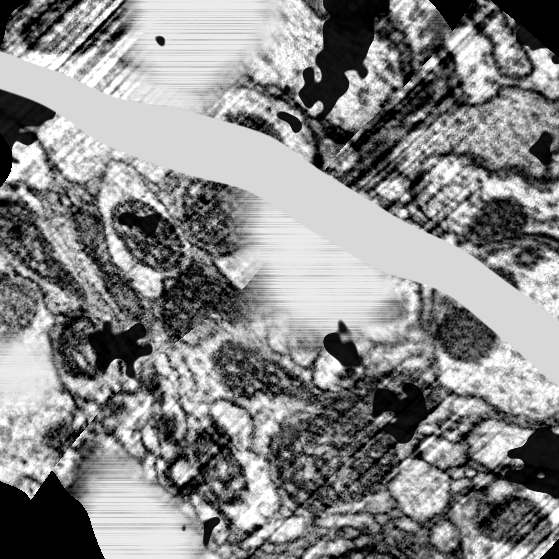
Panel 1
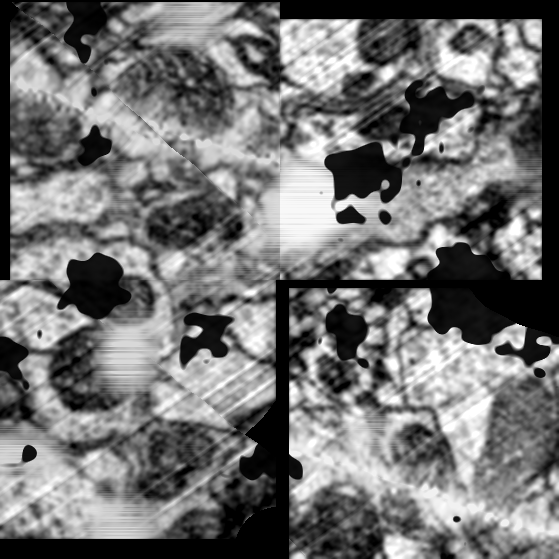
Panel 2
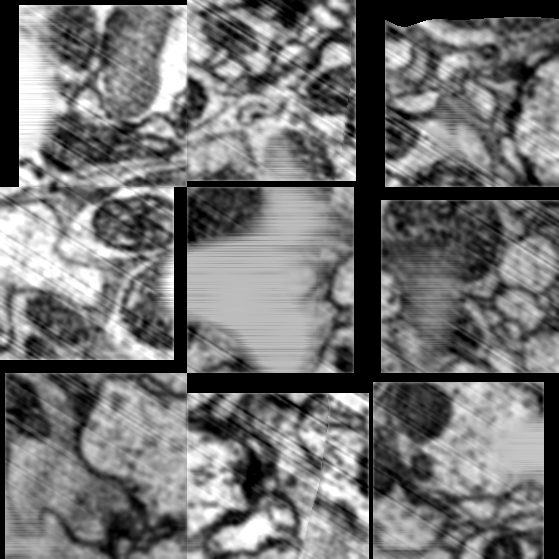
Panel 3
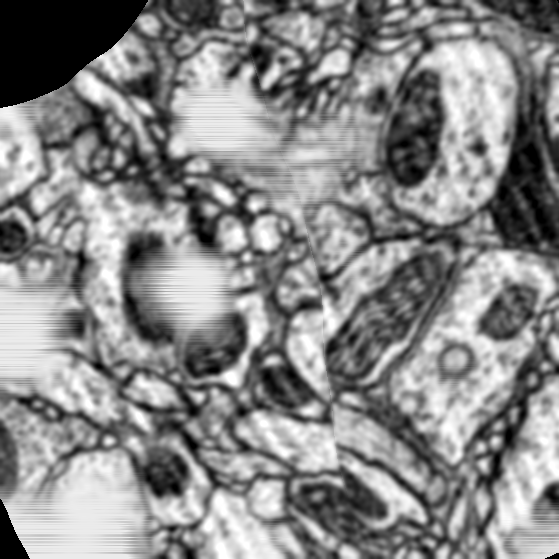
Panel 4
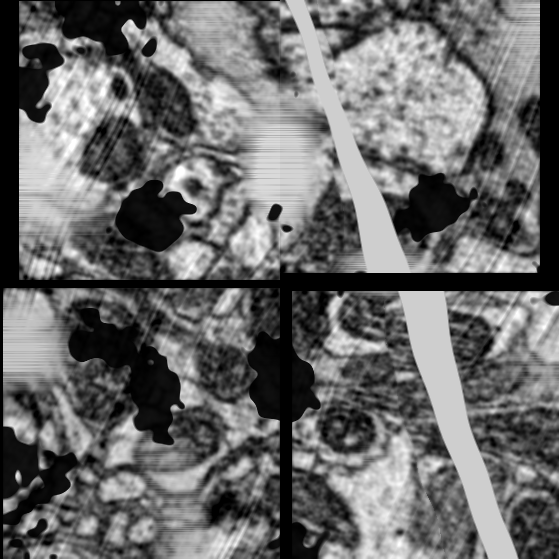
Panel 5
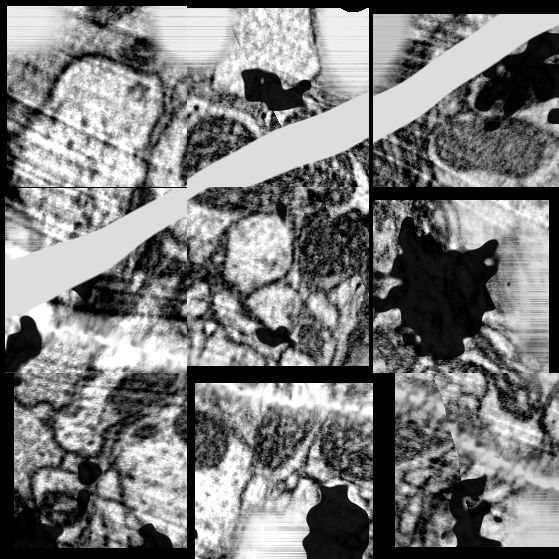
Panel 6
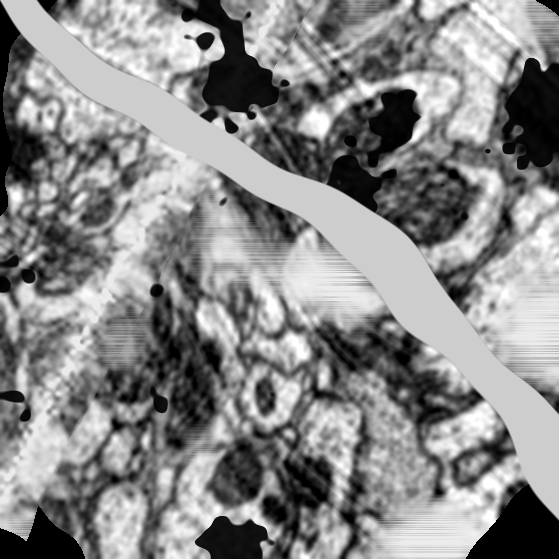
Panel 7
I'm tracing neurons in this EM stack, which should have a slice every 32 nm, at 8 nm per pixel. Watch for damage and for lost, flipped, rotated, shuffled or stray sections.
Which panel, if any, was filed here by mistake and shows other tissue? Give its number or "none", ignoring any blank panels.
4

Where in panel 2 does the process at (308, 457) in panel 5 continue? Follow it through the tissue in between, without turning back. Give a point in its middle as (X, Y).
(385, 396)

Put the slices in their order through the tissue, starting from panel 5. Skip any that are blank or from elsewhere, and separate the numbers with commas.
5, 6, 3, 1, 7, 2

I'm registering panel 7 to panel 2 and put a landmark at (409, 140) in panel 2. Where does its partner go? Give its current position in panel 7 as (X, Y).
(334, 462)

